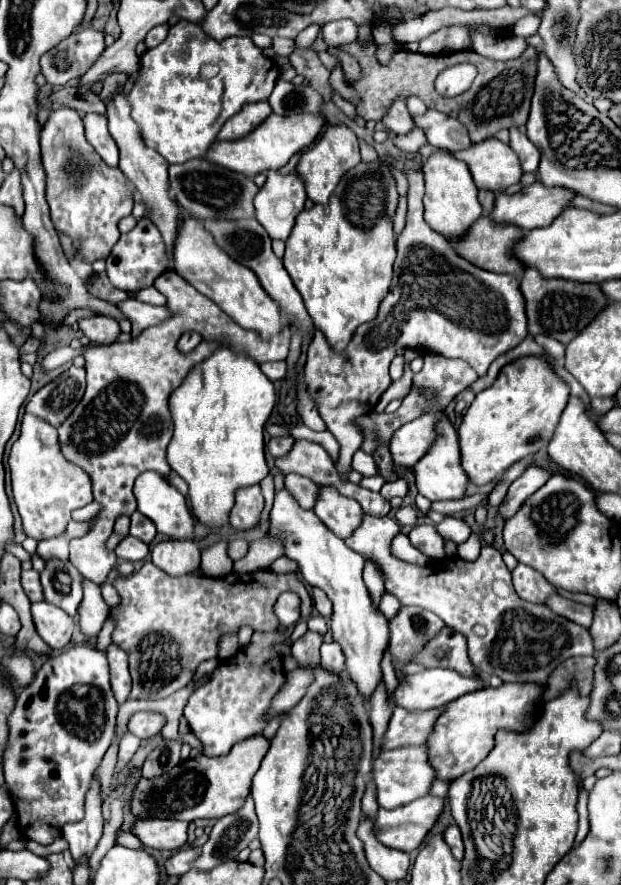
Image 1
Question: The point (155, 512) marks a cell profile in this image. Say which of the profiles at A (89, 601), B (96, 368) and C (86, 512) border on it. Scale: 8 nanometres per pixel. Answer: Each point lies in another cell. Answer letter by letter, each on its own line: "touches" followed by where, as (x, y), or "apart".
A: apart
B: touches (139, 476)
C: apart

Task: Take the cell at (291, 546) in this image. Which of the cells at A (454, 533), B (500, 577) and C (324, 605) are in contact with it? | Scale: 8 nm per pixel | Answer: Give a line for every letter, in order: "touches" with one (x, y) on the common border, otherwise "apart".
A: apart
B: touches (354, 550)
C: touches (328, 598)

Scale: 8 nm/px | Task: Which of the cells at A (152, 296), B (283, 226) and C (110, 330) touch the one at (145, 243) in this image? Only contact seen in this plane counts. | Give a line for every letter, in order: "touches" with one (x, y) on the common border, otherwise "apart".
A: touches (142, 288)
B: apart
C: apart

